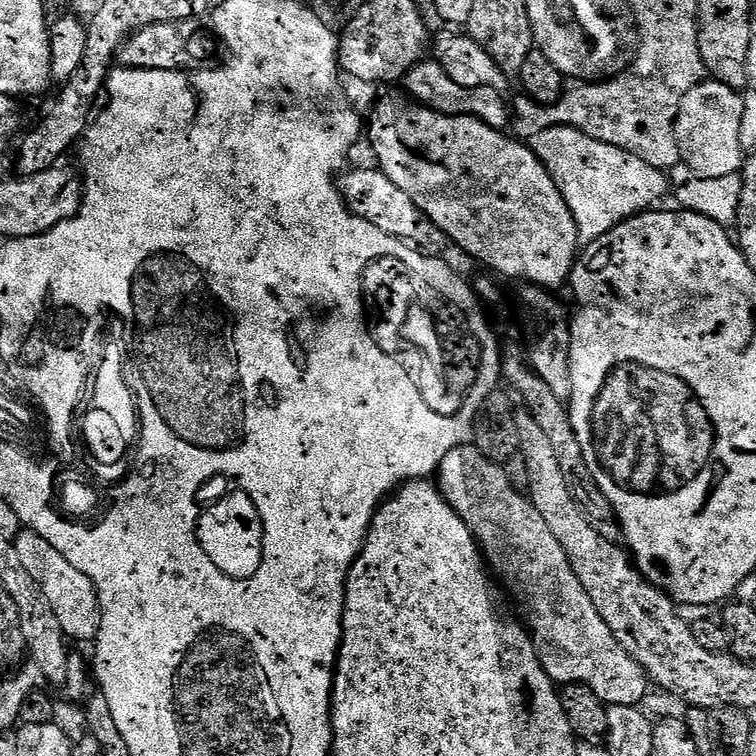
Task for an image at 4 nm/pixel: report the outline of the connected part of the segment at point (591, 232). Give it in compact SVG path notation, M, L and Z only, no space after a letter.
M547 128L530 138L532 153L546 166L550 178L559 186L562 198L570 206L574 214L576 229L580 235L580 244L587 246L602 238L610 230L614 230L624 220L629 220L642 212L647 212L670 192L670 180L661 169L642 162L634 154L622 150L618 146L610 146L606 142L598 142L577 128Z

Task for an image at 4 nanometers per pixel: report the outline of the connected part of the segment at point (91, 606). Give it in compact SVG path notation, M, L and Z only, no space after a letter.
M31 530L21 531L15 541L18 556L22 558L22 566L30 570L30 574L40 584L42 594L46 594L46 602L54 606L54 614L58 614L58 622L62 622L62 630L69 641L95 641L100 633L100 593L97 592L94 582L78 566L74 566L46 538L42 538Z

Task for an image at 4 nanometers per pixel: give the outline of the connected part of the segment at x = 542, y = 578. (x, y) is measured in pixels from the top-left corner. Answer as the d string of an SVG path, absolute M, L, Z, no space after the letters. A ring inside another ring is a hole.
M465 442L457 444L454 450L450 450L450 454L446 454L446 458L442 458L438 469L438 477L440 476L438 487L446 502L450 502L450 506L458 514L458 518L466 522L470 534L480 545L489 569L495 573L499 583L507 589L510 596L512 591L511 599L514 604L516 599L517 606L524 611L523 623L534 637L536 653L540 655L540 661L549 678L560 686L565 684L590 686L590 690L598 694L601 702L609 706L617 704L637 707L641 703L639 700L647 694L648 688L650 689L647 674L642 670L642 666L638 666L638 662L634 662L634 658L630 658L630 654L626 654L618 638L610 634L610 626L602 622L602 614L594 610L594 602L590 602L586 590L582 590L582 582L578 582L566 558L566 550L558 546L558 541L554 539L554 534L550 534L546 522L542 522L538 510L534 510L534 506L521 489L519 492L512 485L511 478L504 471L501 465L486 458L471 443Z

